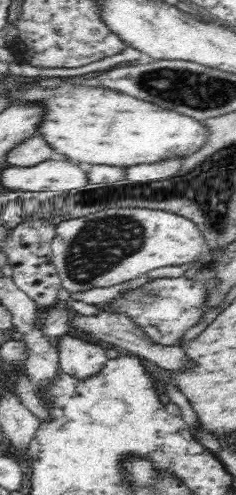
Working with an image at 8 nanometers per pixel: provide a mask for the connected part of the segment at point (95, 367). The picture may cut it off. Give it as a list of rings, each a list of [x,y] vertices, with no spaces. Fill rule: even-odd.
[[[67,333],[61,335],[55,345],[59,352],[60,371],[72,375],[79,381],[99,373],[108,359],[105,347],[91,344]]]

